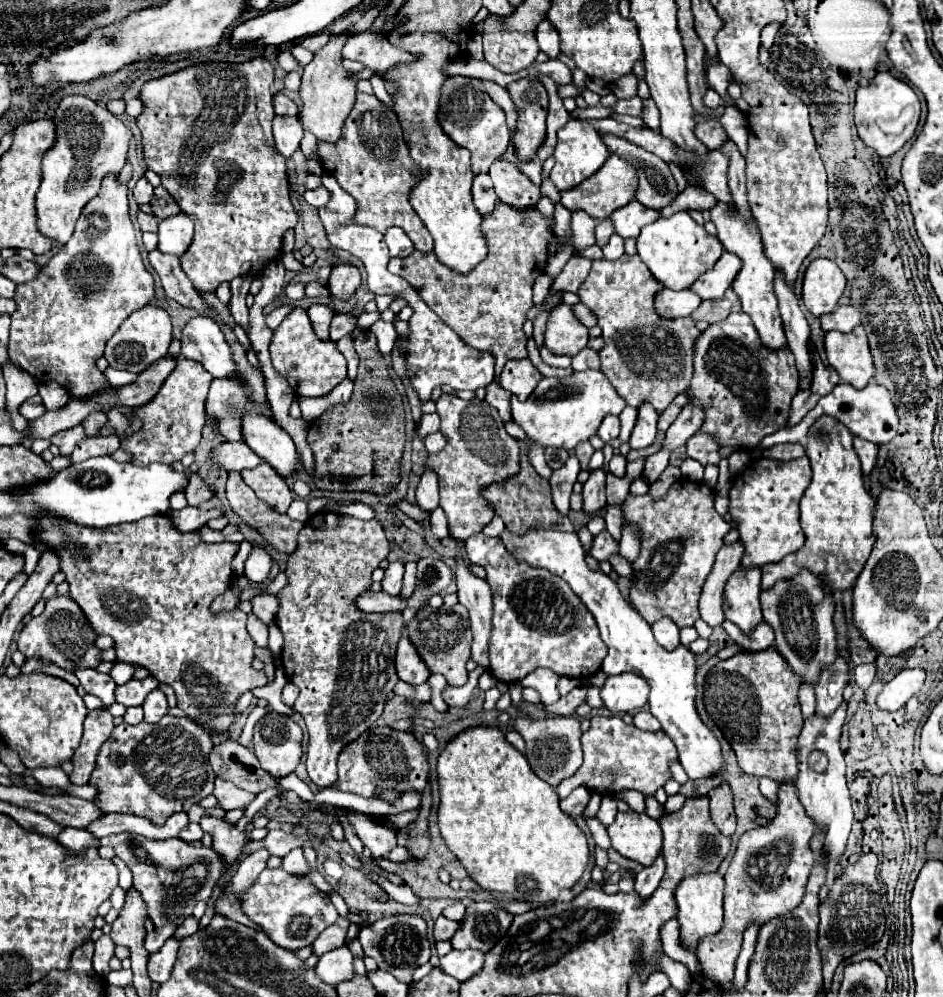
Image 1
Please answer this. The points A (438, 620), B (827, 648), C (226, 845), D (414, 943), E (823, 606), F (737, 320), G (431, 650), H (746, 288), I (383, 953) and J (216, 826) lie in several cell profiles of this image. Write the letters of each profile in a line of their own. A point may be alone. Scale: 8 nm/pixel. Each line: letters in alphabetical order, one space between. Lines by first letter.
A G
B E
C J
D I
F
H

